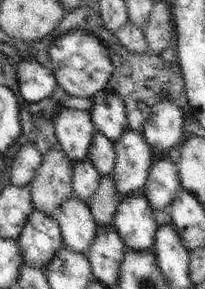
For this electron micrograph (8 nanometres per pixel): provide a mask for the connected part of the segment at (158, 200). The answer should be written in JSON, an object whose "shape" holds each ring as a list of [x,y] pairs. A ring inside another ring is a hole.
{"shape":[[[164,156],[153,163],[141,193],[153,210],[168,211],[180,188],[179,167]]]}

